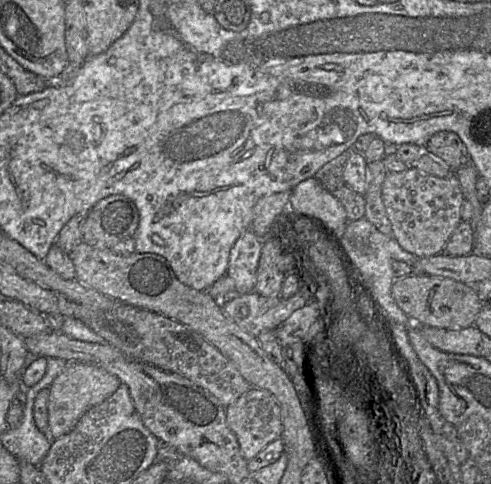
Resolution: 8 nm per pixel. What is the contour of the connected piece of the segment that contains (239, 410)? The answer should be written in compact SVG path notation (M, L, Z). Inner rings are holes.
M251 387L235 402L226 407L226 422L236 436L241 454L249 461L270 442L281 438L283 425L276 398L268 390Z

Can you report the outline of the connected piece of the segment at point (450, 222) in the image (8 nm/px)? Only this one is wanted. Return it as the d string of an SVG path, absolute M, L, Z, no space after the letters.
M409 166L402 172L388 172L382 184L382 201L394 238L405 251L417 258L438 255L455 231L461 218L464 196L454 174L439 178Z

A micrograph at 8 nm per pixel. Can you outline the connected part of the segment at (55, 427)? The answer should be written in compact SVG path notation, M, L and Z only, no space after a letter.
M69 362L49 387L47 413L48 428L52 438L56 440L68 434L85 412L109 398L120 385L121 382L117 376L100 366Z

